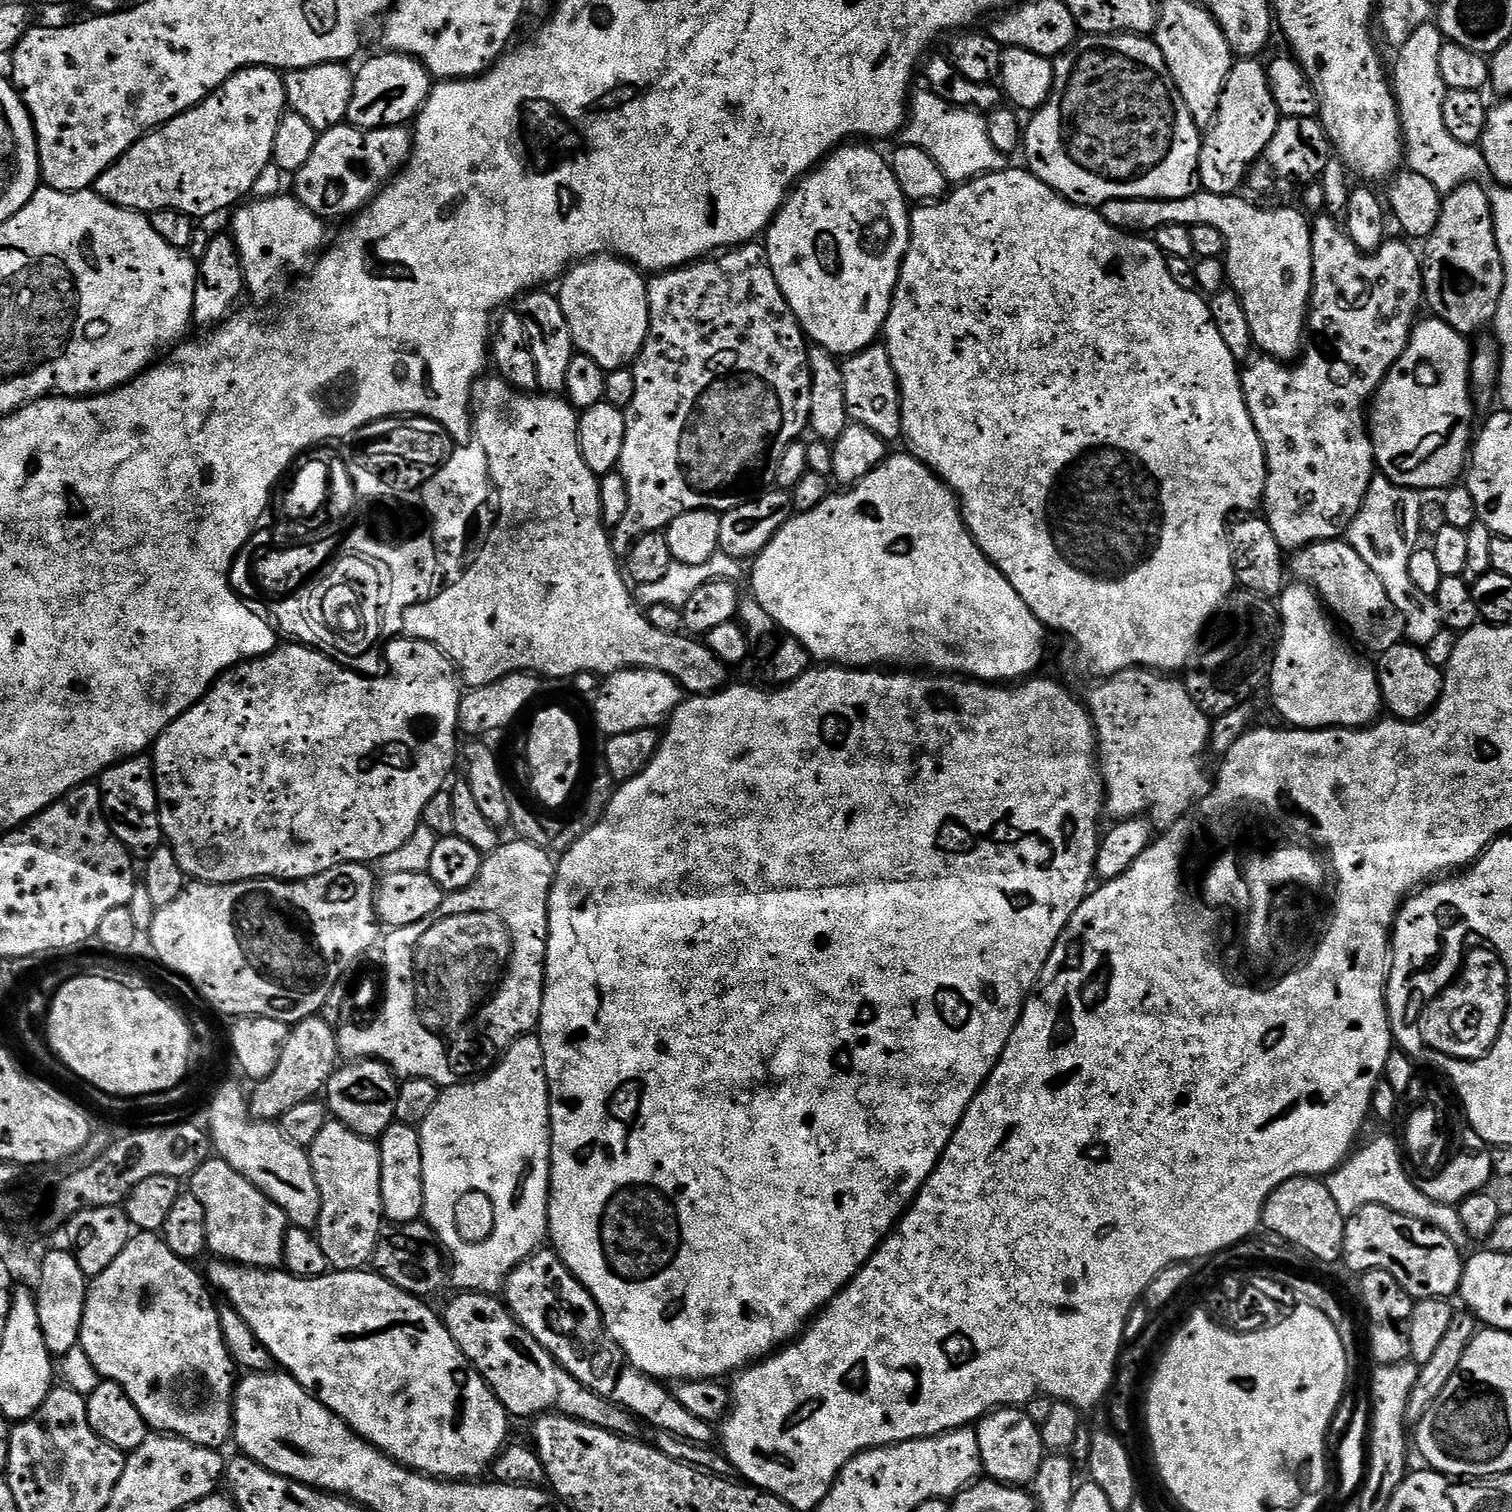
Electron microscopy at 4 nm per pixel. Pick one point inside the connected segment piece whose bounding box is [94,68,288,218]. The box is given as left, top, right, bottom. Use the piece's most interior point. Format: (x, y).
(204, 161)

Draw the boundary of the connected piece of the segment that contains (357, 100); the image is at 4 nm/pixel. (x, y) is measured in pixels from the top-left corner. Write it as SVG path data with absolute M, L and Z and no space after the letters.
M385 51L354 72L354 94L350 98L347 123L354 128L398 128L415 121L420 107L434 87L433 76L413 56Z

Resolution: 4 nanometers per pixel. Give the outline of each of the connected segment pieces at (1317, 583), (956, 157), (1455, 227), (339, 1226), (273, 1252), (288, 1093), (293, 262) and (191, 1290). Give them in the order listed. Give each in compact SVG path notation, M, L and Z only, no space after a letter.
M1347 539L1323 540L1320 544L1299 549L1291 557L1290 572L1296 575L1293 577L1299 583L1316 591L1329 613L1341 625L1344 623L1352 631L1353 638L1373 654L1390 650L1405 639L1404 619L1398 606L1390 602L1390 594L1386 594L1382 578L1378 578L1378 574L1374 574L1374 570L1362 562L1358 550L1349 546Z
M931 90L923 91L911 97L910 115L902 129L904 144L926 150L926 154L942 166L942 174L946 174L950 182L967 182L1010 167L1009 157L994 150L994 142L990 142L990 134L986 134L988 121L981 113L971 108L956 108L942 102Z
M1480 182L1459 184L1455 190L1447 193L1438 226L1434 226L1434 234L1430 234L1422 244L1424 300L1427 307L1428 304L1432 307L1431 315L1435 319L1446 322L1465 338L1472 338L1475 332L1482 331L1487 324L1489 327L1495 321L1504 289L1504 263L1494 230L1492 198L1489 189L1484 189L1482 185Z
M329 1119L328 1123L322 1126L318 1138L314 1138L310 1157L318 1193L322 1194L320 1221L316 1223L314 1231L320 1239L329 1265L337 1272L355 1272L371 1265L378 1238L386 1224L382 1210L382 1158L379 1143L375 1139L359 1136L341 1120Z
M210 1158L190 1178L190 1191L206 1209L208 1252L213 1257L245 1264L248 1268L276 1270L284 1262L284 1243L290 1221L262 1190L254 1187L225 1160Z
M317 1014L291 1025L278 1066L274 1066L268 1077L259 1081L253 1087L256 1089L250 1092L253 1117L276 1122L286 1114L286 1110L294 1110L294 1106L302 1102L317 1099L327 1089L328 1080L335 1074L340 1059L336 1028L325 1022L323 1015Z
M295 195L272 196L269 200L247 204L235 209L230 235L240 255L247 291L264 300L272 292L272 268L276 272L284 272L287 268L296 272L304 267L307 269L308 256L316 258L321 255L328 232L324 229L327 228L325 221L302 207Z
M133 1234L130 1242L126 1242L126 1250L102 1274L91 1277L78 1346L94 1362L99 1376L122 1386L153 1433L181 1436L198 1446L220 1450L234 1436L238 1369L222 1338L217 1301L212 1301L213 1293L205 1277L192 1268L195 1267L189 1261L178 1258L166 1246L163 1235Z

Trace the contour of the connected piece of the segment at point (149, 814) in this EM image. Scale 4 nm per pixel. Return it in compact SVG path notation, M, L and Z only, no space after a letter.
M147 755L129 756L119 764L111 764L98 777L102 806L113 834L126 846L137 861L147 862L154 850L164 843L164 831L160 825L160 799L156 789L156 769Z

